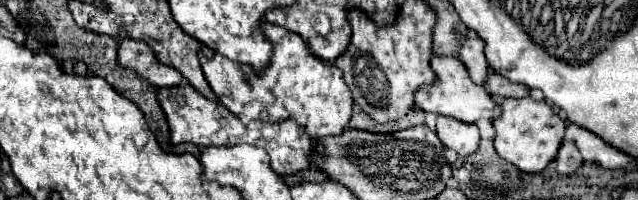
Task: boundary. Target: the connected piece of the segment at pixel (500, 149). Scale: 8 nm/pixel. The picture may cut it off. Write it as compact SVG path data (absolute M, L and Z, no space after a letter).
M533 97L505 99L501 103L501 111L501 117L493 121L497 131L495 151L501 159L513 163L525 173L541 173L557 157L565 135L565 121L547 101L535 101Z

